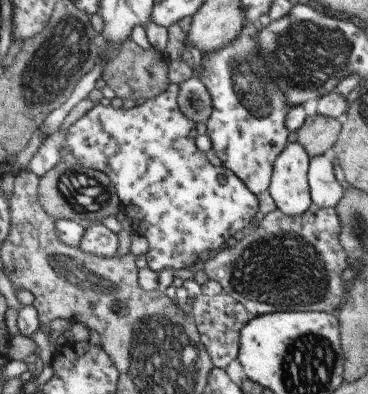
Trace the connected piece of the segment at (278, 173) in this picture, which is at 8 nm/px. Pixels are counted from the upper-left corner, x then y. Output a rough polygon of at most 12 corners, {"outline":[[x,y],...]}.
{"outline":[[287,144],[273,161],[271,198],[285,216],[309,210],[308,153]]}

